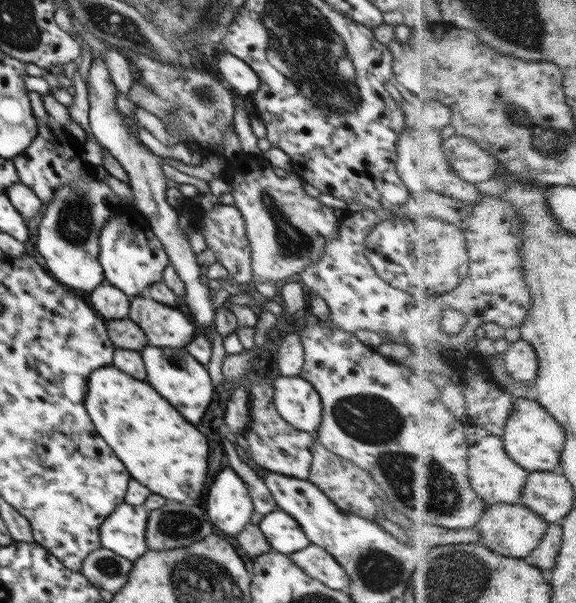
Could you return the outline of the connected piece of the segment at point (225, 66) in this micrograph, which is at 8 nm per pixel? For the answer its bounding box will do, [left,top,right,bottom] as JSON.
[212,52,260,97]

